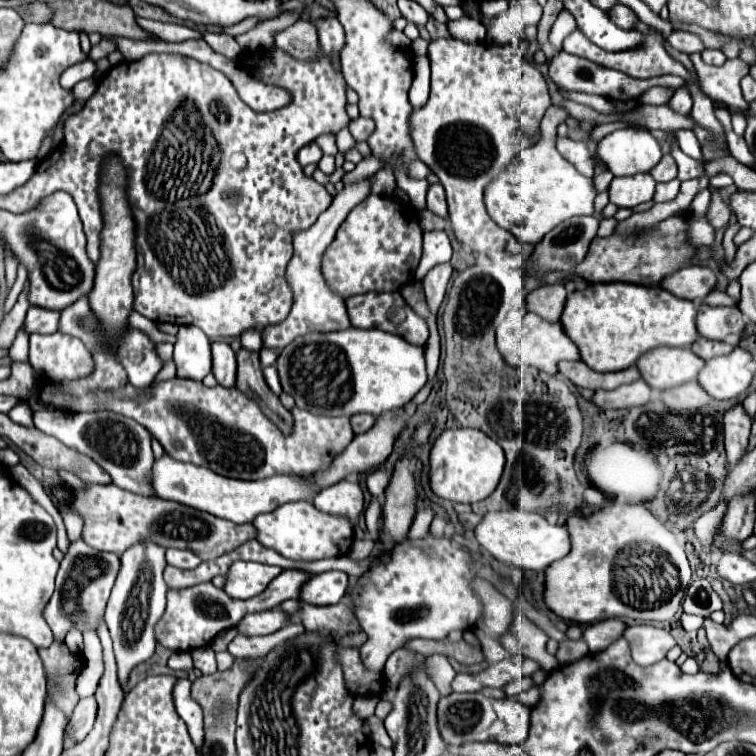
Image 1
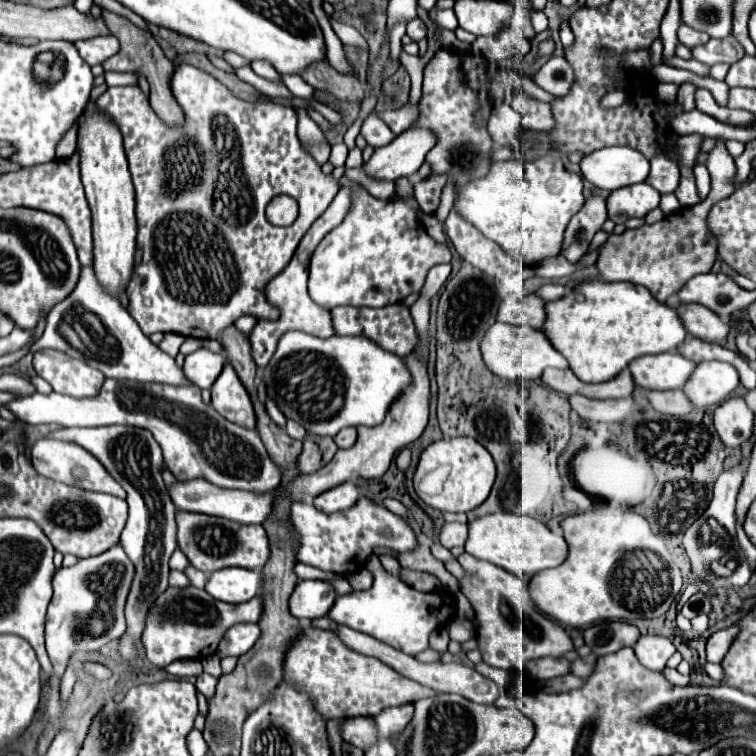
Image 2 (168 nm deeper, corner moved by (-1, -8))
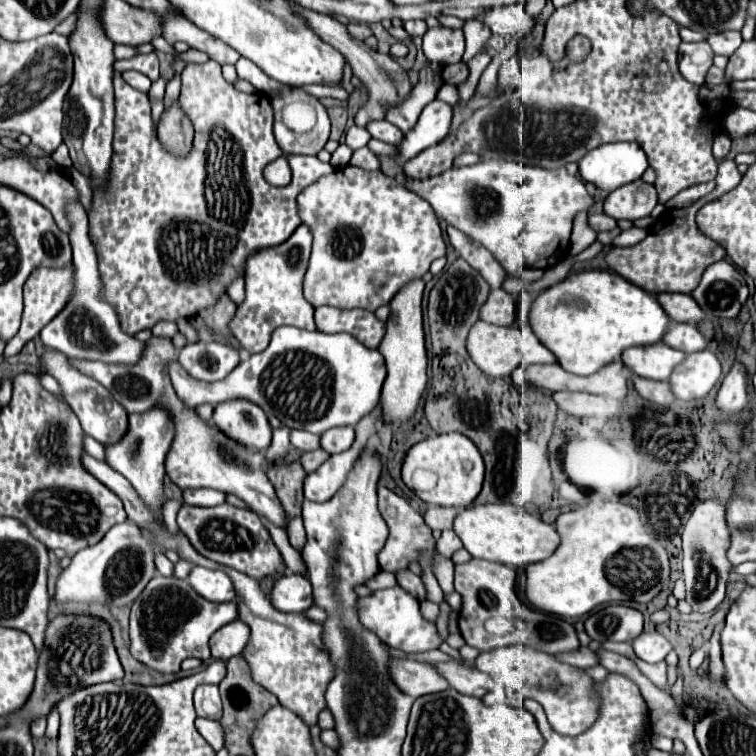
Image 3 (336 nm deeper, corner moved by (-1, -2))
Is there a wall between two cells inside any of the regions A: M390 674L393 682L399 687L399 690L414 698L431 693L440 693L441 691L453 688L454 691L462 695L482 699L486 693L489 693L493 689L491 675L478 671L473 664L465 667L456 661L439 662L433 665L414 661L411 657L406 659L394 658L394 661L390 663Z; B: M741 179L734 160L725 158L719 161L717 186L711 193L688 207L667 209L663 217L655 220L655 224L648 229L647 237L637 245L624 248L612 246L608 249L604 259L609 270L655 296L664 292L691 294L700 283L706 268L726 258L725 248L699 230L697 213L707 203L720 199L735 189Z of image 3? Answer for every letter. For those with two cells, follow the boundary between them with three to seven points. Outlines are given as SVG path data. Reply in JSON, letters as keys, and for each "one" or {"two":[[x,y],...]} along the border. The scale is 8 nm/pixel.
{"A":{"two":[[435,664],[434,666],[450,687]]},"B":"one"}

